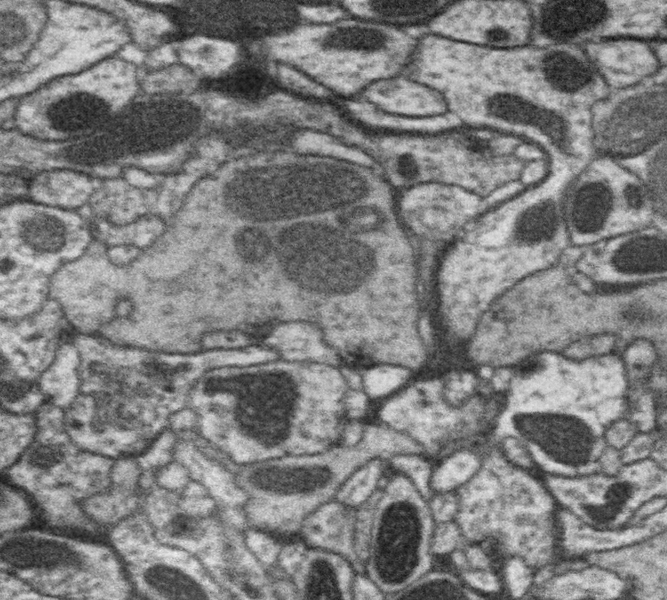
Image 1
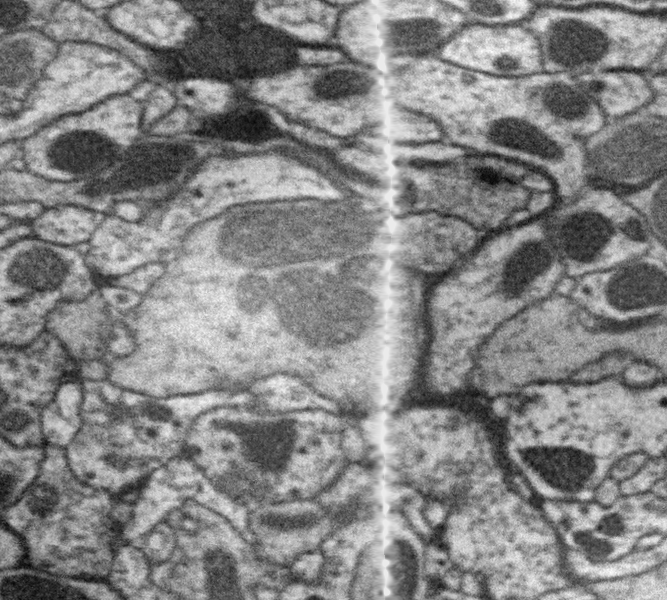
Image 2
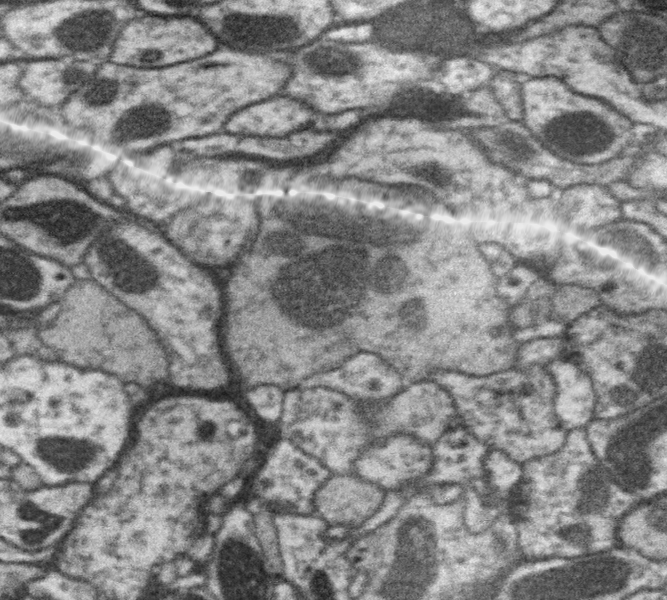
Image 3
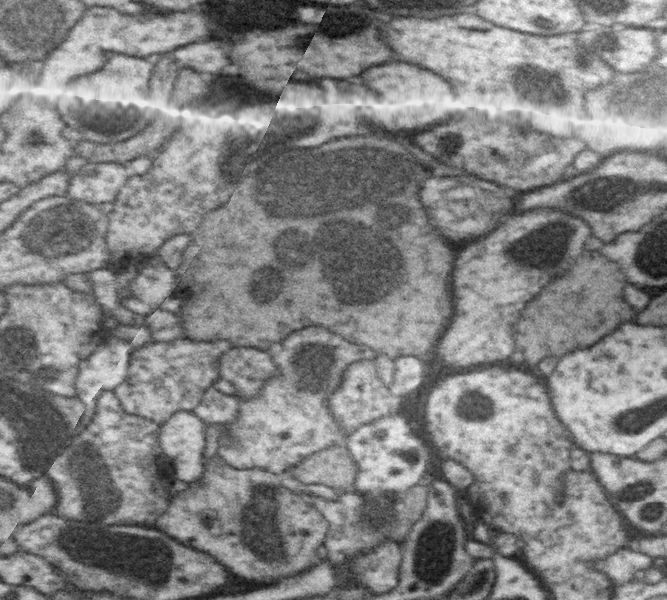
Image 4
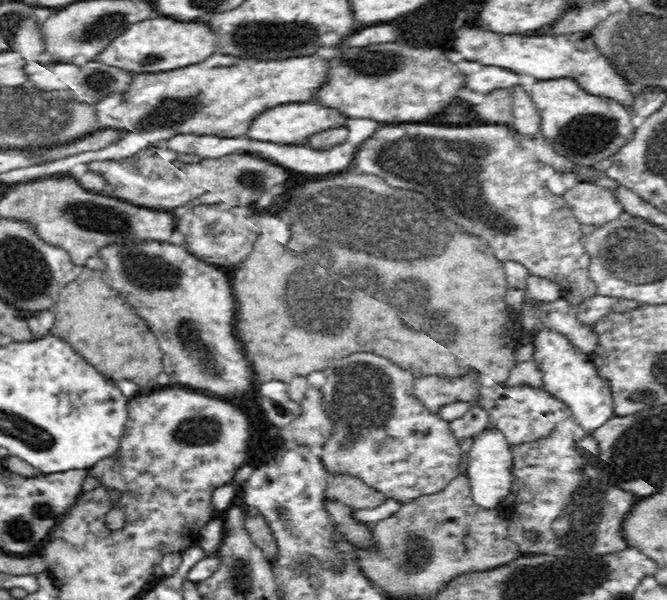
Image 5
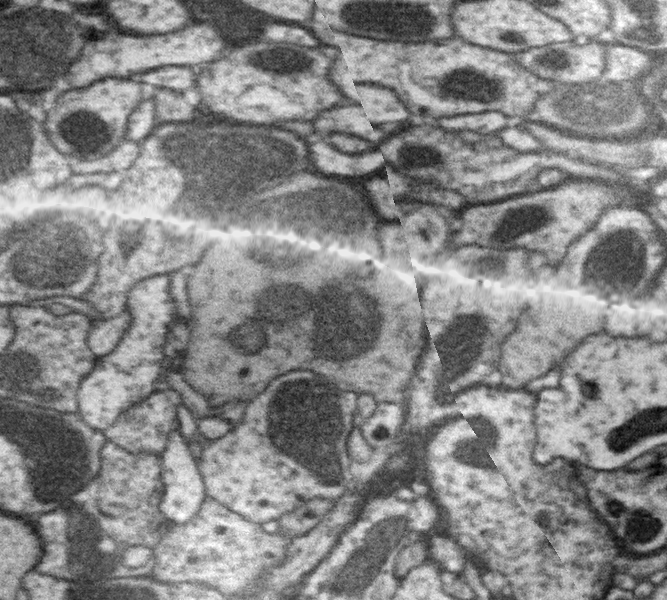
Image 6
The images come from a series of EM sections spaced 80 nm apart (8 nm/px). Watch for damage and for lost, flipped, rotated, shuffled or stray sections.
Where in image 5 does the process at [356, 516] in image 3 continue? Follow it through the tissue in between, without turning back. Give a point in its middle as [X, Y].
[354, 494]

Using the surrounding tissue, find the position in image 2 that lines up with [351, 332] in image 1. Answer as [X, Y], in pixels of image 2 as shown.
[353, 377]

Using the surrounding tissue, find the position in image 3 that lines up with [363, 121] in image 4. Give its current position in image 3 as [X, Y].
[337, 158]

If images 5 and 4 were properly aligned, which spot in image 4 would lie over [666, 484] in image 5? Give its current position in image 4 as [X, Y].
[20, 458]

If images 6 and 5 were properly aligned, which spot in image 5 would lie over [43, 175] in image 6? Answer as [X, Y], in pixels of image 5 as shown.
[629, 173]

